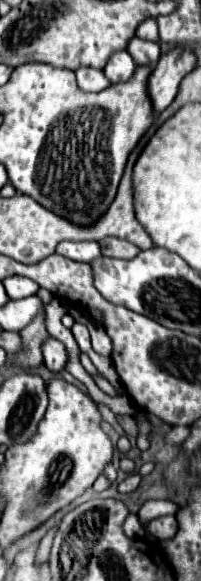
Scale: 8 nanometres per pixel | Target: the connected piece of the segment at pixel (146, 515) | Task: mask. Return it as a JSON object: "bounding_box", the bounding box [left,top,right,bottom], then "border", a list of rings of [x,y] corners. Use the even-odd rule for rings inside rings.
{"bounding_box":[138,500,178,524],"border":[[[146,500],[138,512],[140,522],[146,524],[152,518],[164,516],[164,514],[176,514],[178,512],[178,504],[174,504],[172,500]]]}

